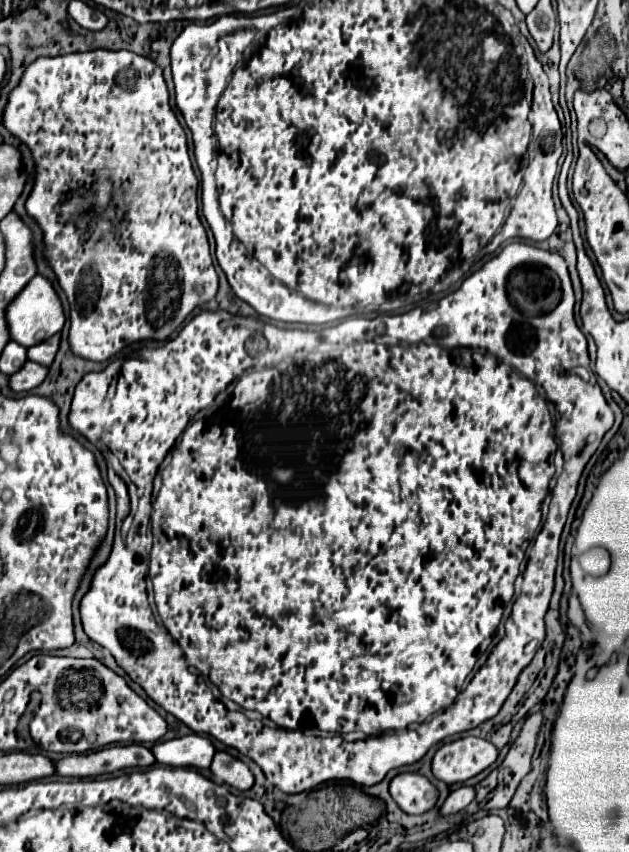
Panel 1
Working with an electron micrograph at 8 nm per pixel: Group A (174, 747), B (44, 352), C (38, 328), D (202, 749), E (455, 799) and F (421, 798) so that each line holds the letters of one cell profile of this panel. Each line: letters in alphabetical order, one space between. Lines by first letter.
A D
B
C
E
F

